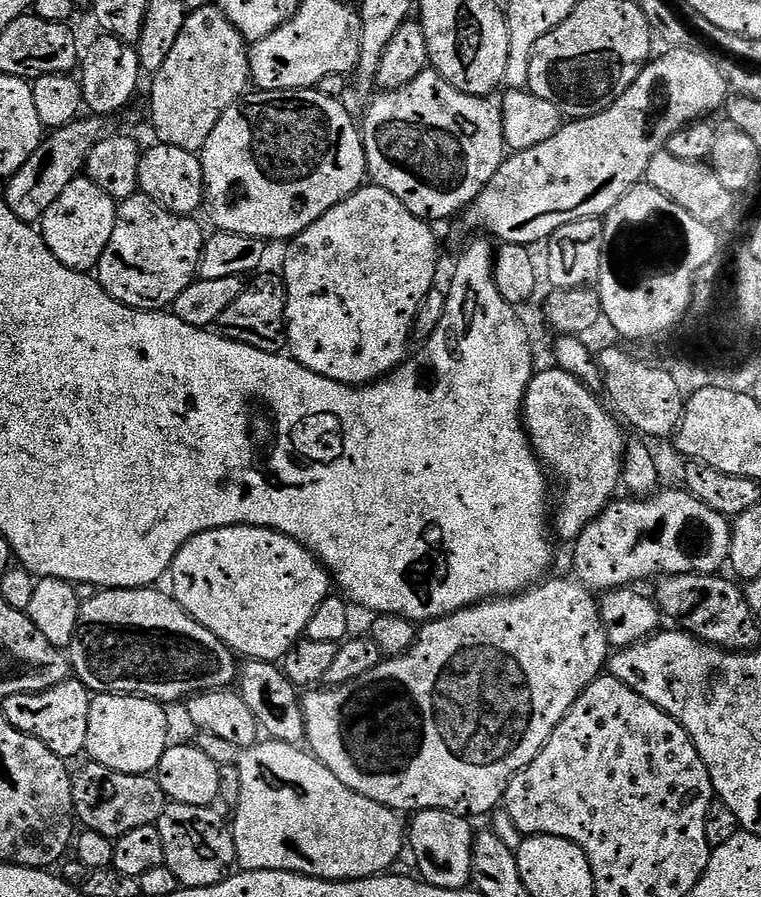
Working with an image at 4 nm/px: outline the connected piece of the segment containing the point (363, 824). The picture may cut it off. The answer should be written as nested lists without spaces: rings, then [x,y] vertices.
[[[268,738],[263,742],[258,742],[253,748],[243,749],[239,756],[240,764],[244,769],[240,772],[240,805],[236,808],[236,821],[231,821],[230,824],[233,836],[237,838],[243,838],[243,836],[284,836],[284,840],[264,840],[261,842],[260,848],[237,847],[236,859],[241,869],[250,872],[297,872],[299,876],[312,876],[316,880],[364,880],[367,876],[379,876],[387,873],[391,869],[388,867],[399,858],[400,851],[406,848],[406,828],[404,832],[403,826],[400,825],[401,817],[391,808],[382,806],[354,790],[345,788],[342,784],[337,784],[332,771],[321,760],[317,760],[311,751],[295,744],[287,744],[281,740]]]

